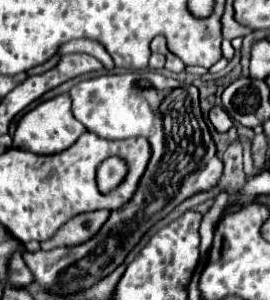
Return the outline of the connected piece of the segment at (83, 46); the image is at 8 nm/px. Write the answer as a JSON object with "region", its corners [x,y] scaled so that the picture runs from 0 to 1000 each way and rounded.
{"region":[[[267,133],[267,140],[230,147],[207,180],[215,180],[215,187],[237,187],[237,180],[274,180],[274,173],[333,180],[333,187],[348,187],[356,200],[370,200],[400,240],[422,233],[422,207],[415,207],[407,180],[400,180],[400,173],[378,160],[378,147],[363,147],[363,140],[341,140],[341,133]]]}

